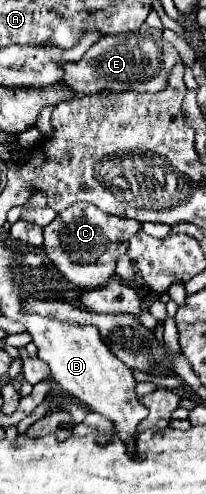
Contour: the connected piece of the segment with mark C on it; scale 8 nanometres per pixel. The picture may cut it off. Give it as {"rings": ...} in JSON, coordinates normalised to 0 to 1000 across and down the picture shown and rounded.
{"rings":[[[374,411],[277,431],[277,443],[248,447],[248,455],[209,460],[209,504],[238,528],[335,573],[393,585],[461,585],[549,561],[568,524],[617,512],[626,484],[675,464],[684,451],[655,443],[529,435],[442,411]]]}

